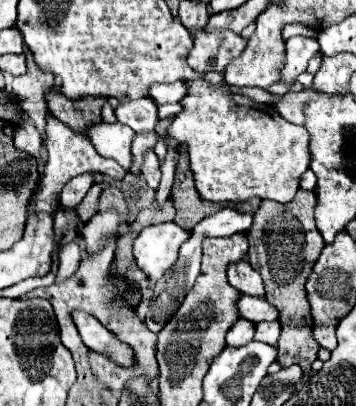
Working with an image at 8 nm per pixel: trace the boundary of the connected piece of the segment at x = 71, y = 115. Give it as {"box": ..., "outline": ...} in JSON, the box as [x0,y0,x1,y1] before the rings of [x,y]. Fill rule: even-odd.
{"box":[46,86,106,134],"outline":[[[52,86],[46,92],[46,100],[52,116],[62,120],[72,130],[84,134],[84,128],[90,122],[100,120],[100,108],[106,102],[106,96],[84,96],[84,100],[68,100],[56,92],[56,86]]]}

